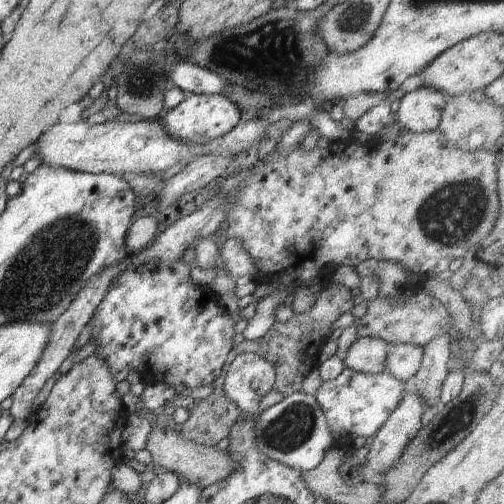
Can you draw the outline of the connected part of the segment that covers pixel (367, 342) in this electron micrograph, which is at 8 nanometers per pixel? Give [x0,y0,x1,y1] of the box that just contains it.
[343,338,387,374]

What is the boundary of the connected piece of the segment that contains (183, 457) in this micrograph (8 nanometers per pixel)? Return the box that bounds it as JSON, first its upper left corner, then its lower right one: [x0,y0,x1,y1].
[145,425,237,489]

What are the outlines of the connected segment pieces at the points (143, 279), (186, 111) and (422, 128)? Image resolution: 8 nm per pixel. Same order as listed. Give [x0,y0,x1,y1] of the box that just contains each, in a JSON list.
[[88,258,235,387],[159,95,241,143],[396,86,448,133]]

